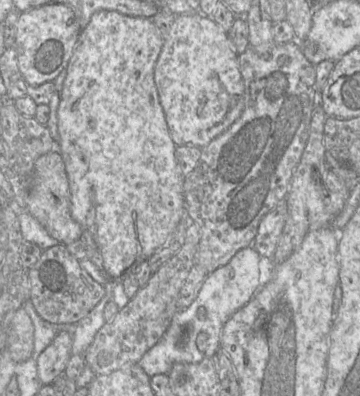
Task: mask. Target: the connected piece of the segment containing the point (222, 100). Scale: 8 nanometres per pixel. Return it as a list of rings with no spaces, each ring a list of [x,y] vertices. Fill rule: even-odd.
[[[199,11],[176,15],[155,65],[155,84],[176,146],[208,145],[242,113],[244,81],[227,32]]]

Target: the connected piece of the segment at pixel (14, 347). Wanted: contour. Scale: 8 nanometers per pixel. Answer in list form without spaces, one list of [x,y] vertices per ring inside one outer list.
[[[20,307],[14,314],[7,337],[7,347],[11,358],[15,362],[28,360],[34,349],[34,326],[24,307]]]

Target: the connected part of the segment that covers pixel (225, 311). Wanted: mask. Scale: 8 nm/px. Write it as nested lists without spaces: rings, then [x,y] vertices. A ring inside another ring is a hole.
[[[245,247],[238,251],[228,264],[207,276],[196,299],[188,308],[177,311],[159,342],[138,362],[148,376],[168,375],[176,363],[199,363],[204,358],[213,358],[220,348],[224,324],[260,289],[259,262],[260,255],[254,247]]]

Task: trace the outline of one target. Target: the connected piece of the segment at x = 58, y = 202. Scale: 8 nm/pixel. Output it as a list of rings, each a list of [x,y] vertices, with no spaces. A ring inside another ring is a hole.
[[[58,149],[52,150],[36,160],[26,210],[60,244],[67,245],[82,236],[82,227],[71,215],[69,181],[64,160]]]

